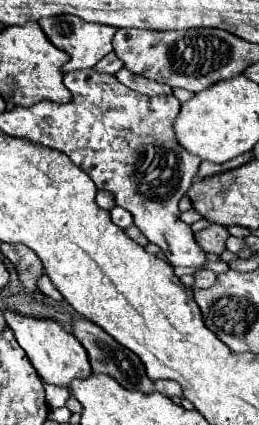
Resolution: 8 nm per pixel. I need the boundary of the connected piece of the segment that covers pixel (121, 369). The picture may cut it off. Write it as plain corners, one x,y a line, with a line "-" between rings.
72,319
72,329
70,333
80,341
80,345
86,349
90,365
92,365
92,373
104,373
114,377
124,389
132,389
132,391
142,391
146,395
150,393
162,393
166,397
182,397
182,389
176,381
152,381
146,371
144,365
140,363
140,359
126,347
122,347
120,343
116,343
114,337
110,337
104,329
100,329
98,325
94,325
88,319

